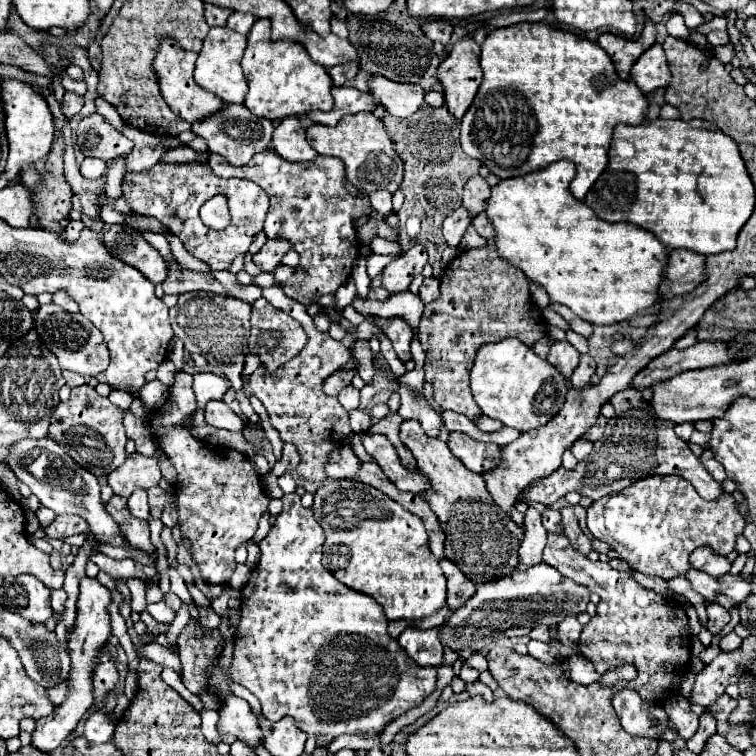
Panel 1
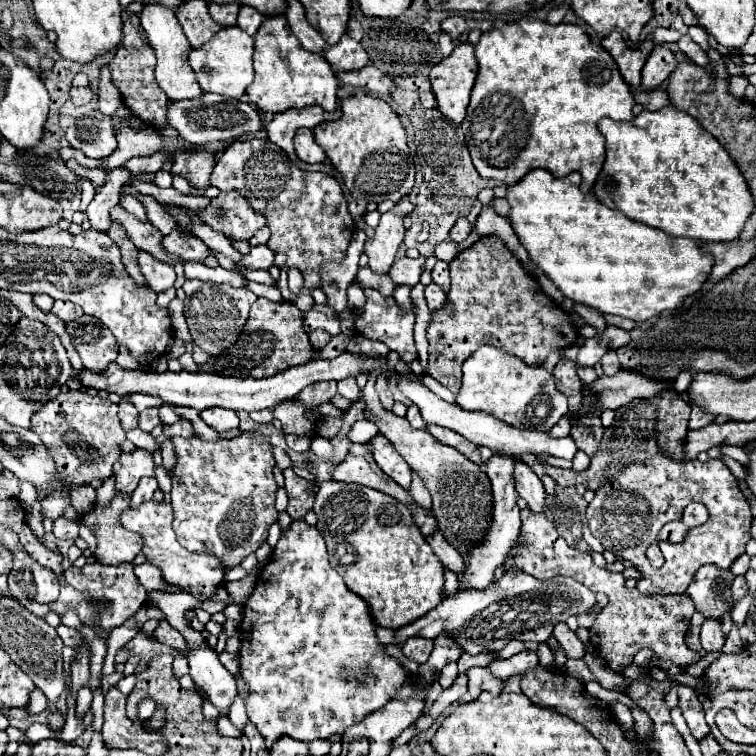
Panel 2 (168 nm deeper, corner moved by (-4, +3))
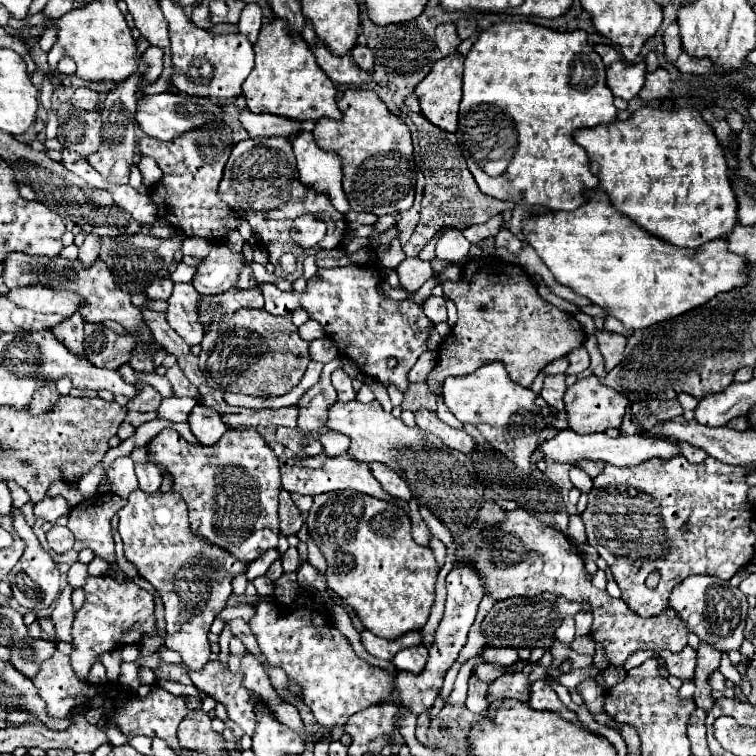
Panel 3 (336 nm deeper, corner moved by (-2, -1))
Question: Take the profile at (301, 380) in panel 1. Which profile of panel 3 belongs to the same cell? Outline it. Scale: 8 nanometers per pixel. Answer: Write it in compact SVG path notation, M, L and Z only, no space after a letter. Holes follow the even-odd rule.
M244 265L242 267L242 271L240 271L240 277L238 277L238 283L234 285L236 289L248 289L248 287L252 287L256 283L256 279L254 279L254 275L252 275L252 267L250 265Z

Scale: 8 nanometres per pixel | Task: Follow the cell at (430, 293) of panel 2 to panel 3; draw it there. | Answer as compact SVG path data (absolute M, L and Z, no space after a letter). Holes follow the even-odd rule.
M428 297L422 307L424 307L426 317L428 317L434 325L446 321L446 301L444 301L444 297Z

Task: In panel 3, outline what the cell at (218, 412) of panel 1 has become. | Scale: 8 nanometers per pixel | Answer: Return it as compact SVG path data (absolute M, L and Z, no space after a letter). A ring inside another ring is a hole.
M196 405L190 411L188 425L200 445L214 445L226 433L226 425L222 423L222 417L206 405Z

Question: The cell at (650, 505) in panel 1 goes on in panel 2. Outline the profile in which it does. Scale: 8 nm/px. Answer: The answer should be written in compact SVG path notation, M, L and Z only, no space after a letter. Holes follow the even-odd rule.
M654 455L644 465L632 463L624 471L616 473L604 487L600 487L596 497L588 503L586 519L592 535L602 543L604 549L620 555L638 569L640 581L636 587L642 593L668 595L684 593L700 565L714 563L728 569L732 561L744 553L744 547L750 541L752 513L736 477L720 459L708 459L706 463L694 459L688 463ZM690 501L702 501L710 511L710 519L700 527L688 529L682 543L662 541L658 537L660 529L670 521L680 521L682 509ZM620 513L640 513L642 517L620 517ZM654 543L660 547L666 559L660 569L654 569L646 559L646 549Z

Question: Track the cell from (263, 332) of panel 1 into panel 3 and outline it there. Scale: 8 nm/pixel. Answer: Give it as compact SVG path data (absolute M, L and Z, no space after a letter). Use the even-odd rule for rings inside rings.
M238 309L230 319L210 323L204 331L198 367L208 385L222 393L280 397L290 393L310 363L308 343L300 339L290 315L276 317L264 309Z

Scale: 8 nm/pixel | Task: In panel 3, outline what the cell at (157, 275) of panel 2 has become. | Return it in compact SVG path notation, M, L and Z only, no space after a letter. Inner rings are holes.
M156 279L148 289L146 289L148 299L158 299L158 301L168 301L172 295L172 281L170 279Z

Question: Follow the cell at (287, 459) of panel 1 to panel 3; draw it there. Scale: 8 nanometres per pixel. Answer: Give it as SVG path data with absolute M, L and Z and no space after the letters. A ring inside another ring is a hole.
M336 357L334 361L326 363L324 369L322 369L320 381L312 389L308 389L300 397L300 401L296 403L296 407L298 407L298 427L302 431L316 431L316 429L324 427L326 411L330 409L334 399L338 399L332 383L330 383L330 375L338 367L342 367L342 357Z

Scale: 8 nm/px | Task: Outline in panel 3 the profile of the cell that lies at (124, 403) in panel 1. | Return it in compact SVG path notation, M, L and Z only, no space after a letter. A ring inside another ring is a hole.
M170 397L170 399L164 399L160 403L158 417L168 419L168 421L176 421L176 423L186 421L188 413L192 411L194 405L196 405L196 401L190 397Z

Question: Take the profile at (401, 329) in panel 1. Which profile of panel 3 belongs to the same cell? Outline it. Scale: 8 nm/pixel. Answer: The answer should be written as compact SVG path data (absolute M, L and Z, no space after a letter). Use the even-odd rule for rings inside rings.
M374 263L346 265L336 269L318 269L306 283L302 293L280 291L270 283L262 283L266 311L270 315L288 315L304 309L310 319L318 321L324 333L336 341L340 355L352 359L368 377L388 385L396 385L402 393L408 389L408 373L418 357L428 351L430 319L412 299L394 301L378 291L382 277ZM394 359L394 365L390 365Z

